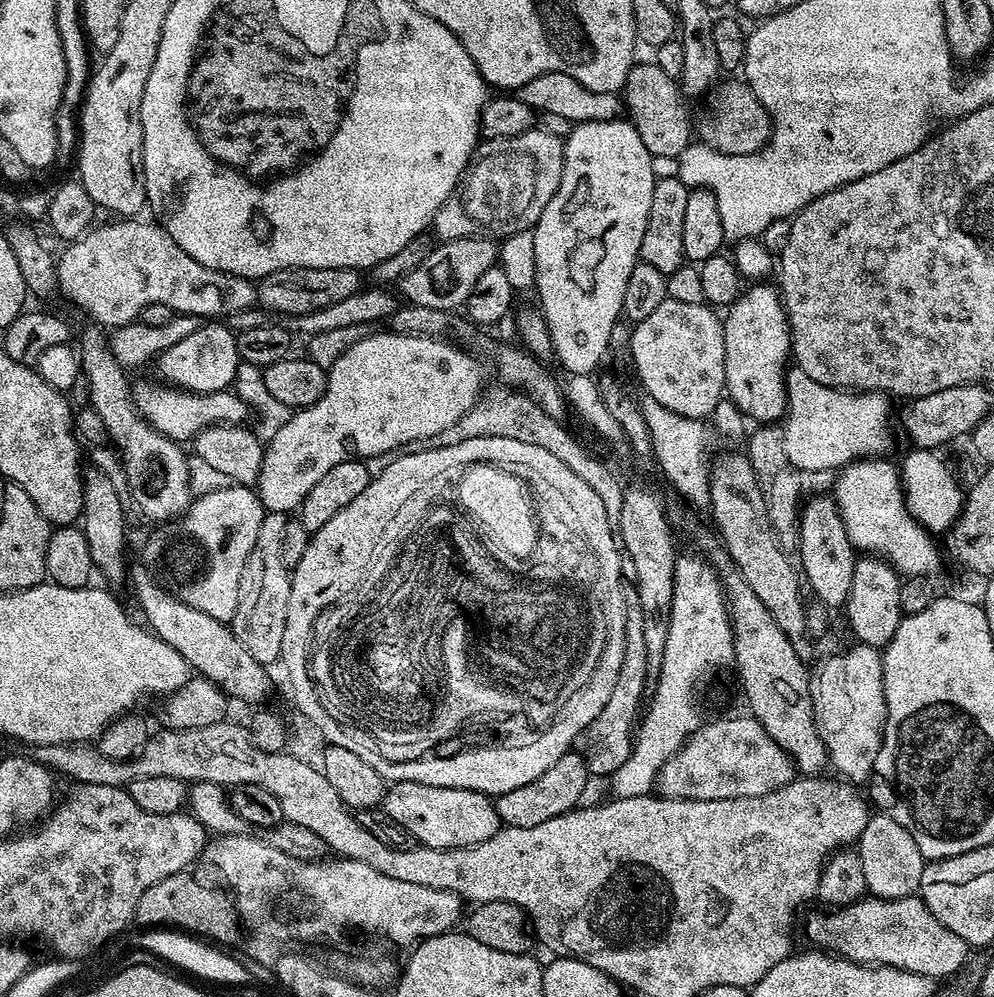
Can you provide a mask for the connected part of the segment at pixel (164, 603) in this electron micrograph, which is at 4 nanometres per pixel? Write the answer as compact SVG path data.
M139 566L140 568L133 567L130 572L130 584L132 580L132 592L136 595L136 604L140 607L140 612L144 615L143 623L147 625L147 627L158 637L162 642L166 642L170 646L174 646L174 650L178 650L178 654L182 654L182 658L186 658L186 662L188 663L189 669L193 673L199 674L201 677L209 680L210 683L215 684L218 688L221 689L225 693L228 698L234 698L237 696L240 700L245 700L248 704L256 704L259 705L261 702L259 700L264 700L268 695L272 692L272 680L268 677L269 669L265 667L263 664L259 664L255 658L251 657L250 652L246 650L246 646L242 646L242 642L238 642L238 638L232 633L231 627L225 621L219 620L218 618L210 618L210 614L202 614L202 610L194 610L194 606L186 606L186 602L182 602L178 598L174 598L171 592L168 591L167 588L164 587L163 583L147 567Z

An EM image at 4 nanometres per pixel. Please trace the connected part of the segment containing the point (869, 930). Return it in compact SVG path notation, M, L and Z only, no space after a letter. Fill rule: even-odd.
M915 895L900 900L861 898L845 908L820 911L824 912L814 913L804 928L812 943L809 945L845 956L856 964L904 968L933 978L955 977L970 953L969 944L958 938L958 934L946 930L946 926L930 914L924 901Z

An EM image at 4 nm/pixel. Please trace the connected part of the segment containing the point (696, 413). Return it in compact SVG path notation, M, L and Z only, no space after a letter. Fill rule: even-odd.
M666 299L652 311L651 315L634 324L632 341L628 348L632 351L632 364L636 367L636 376L645 388L647 399L658 402L665 412L673 412L691 420L704 420L711 417L720 405L724 391L724 363L726 346L724 345L724 325L721 317L707 303L694 306L687 302L674 302Z

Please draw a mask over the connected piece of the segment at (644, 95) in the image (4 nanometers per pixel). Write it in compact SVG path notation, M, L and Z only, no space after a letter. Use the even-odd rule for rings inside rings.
M654 62L635 63L624 87L624 104L638 136L646 145L646 150L655 159L674 160L689 149L690 120L687 99L679 88L679 83Z

